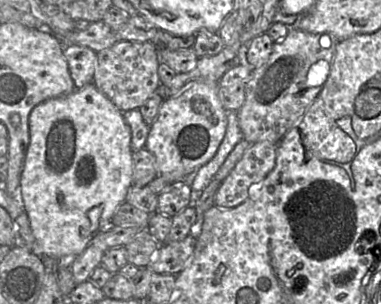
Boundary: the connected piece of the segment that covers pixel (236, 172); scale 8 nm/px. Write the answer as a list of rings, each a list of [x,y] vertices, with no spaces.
[[[270,142],[251,144],[229,175],[221,182],[214,203],[219,208],[234,208],[247,200],[253,189],[258,186],[275,166],[277,145]]]

